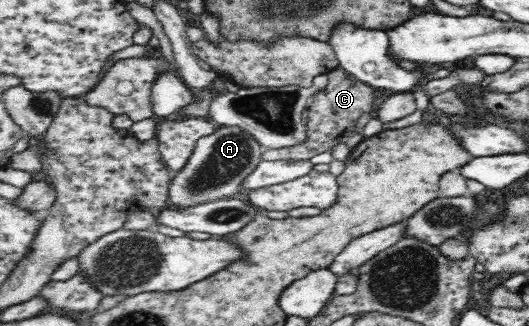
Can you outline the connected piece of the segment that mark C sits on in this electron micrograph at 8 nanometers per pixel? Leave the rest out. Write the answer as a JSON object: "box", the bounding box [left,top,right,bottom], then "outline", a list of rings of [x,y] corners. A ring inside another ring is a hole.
{"box":[261,66,378,161],"outline":[[[342,66],[336,67],[328,75],[327,87],[314,97],[312,105],[304,110],[306,123],[306,141],[292,147],[282,149],[263,149],[261,159],[263,161],[303,161],[310,160],[318,153],[330,151],[338,144],[338,139],[345,131],[354,129],[358,119],[364,113],[371,111],[372,103],[376,101],[378,92],[370,85],[356,79],[350,79],[345,75],[346,70]]]}

